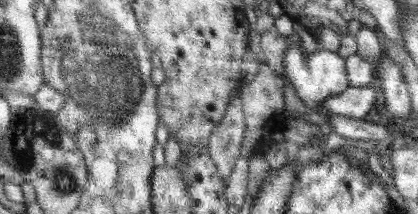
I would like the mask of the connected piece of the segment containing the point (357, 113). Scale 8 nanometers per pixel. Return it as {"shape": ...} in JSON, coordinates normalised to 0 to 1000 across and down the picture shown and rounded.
{"shape":[[[897,397],[878,407],[830,407],[816,444],[797,463],[778,463],[778,509],[792,537],[816,537],[835,556],[868,556],[878,519],[892,500],[897,463]]]}

